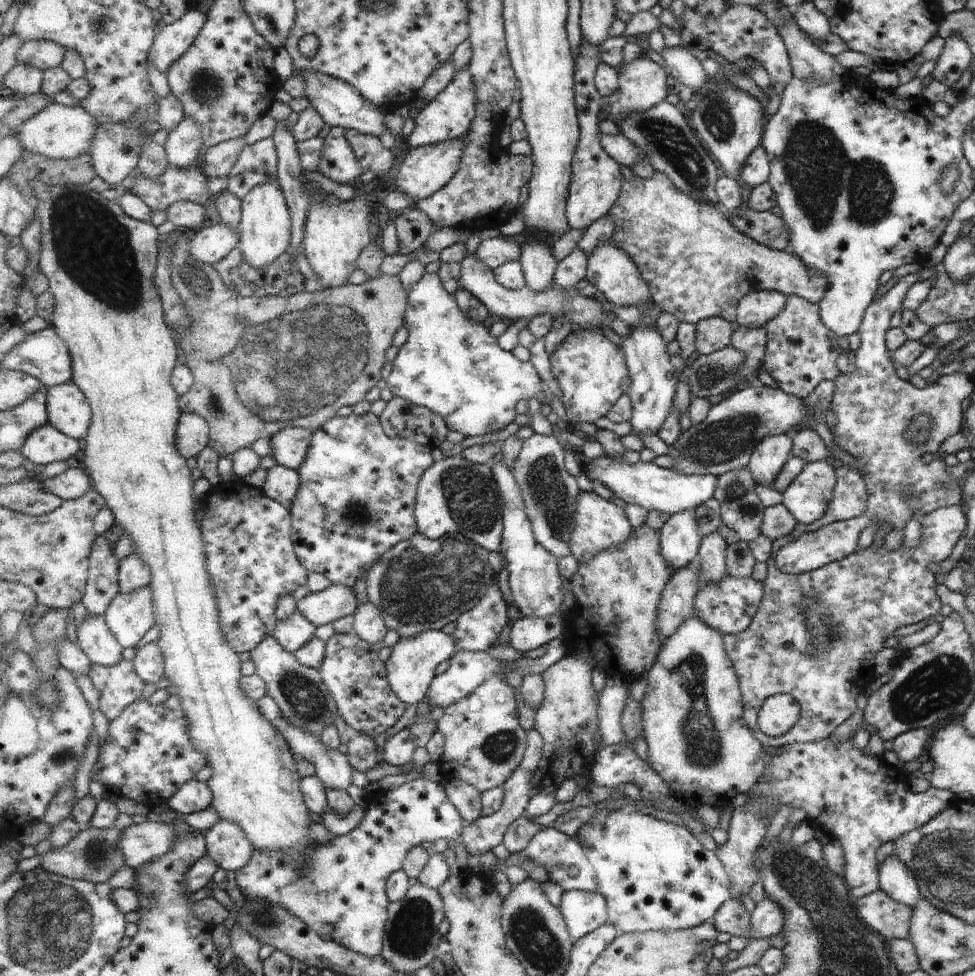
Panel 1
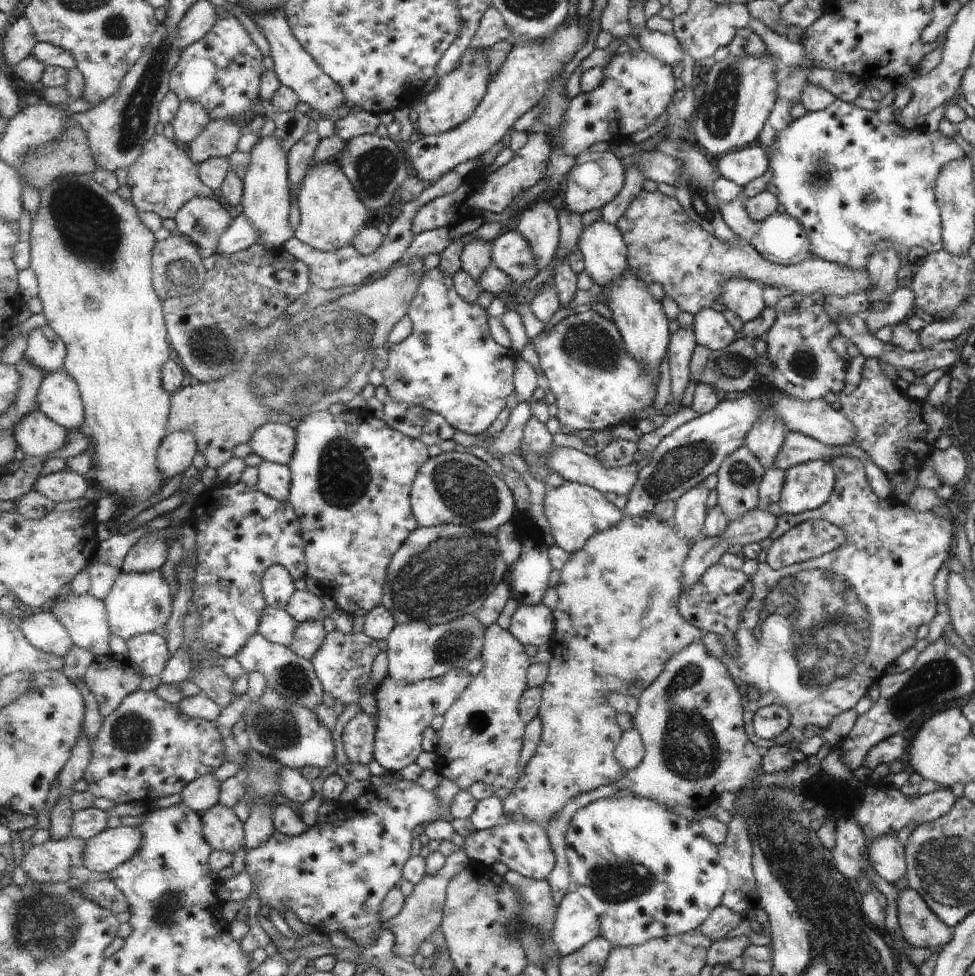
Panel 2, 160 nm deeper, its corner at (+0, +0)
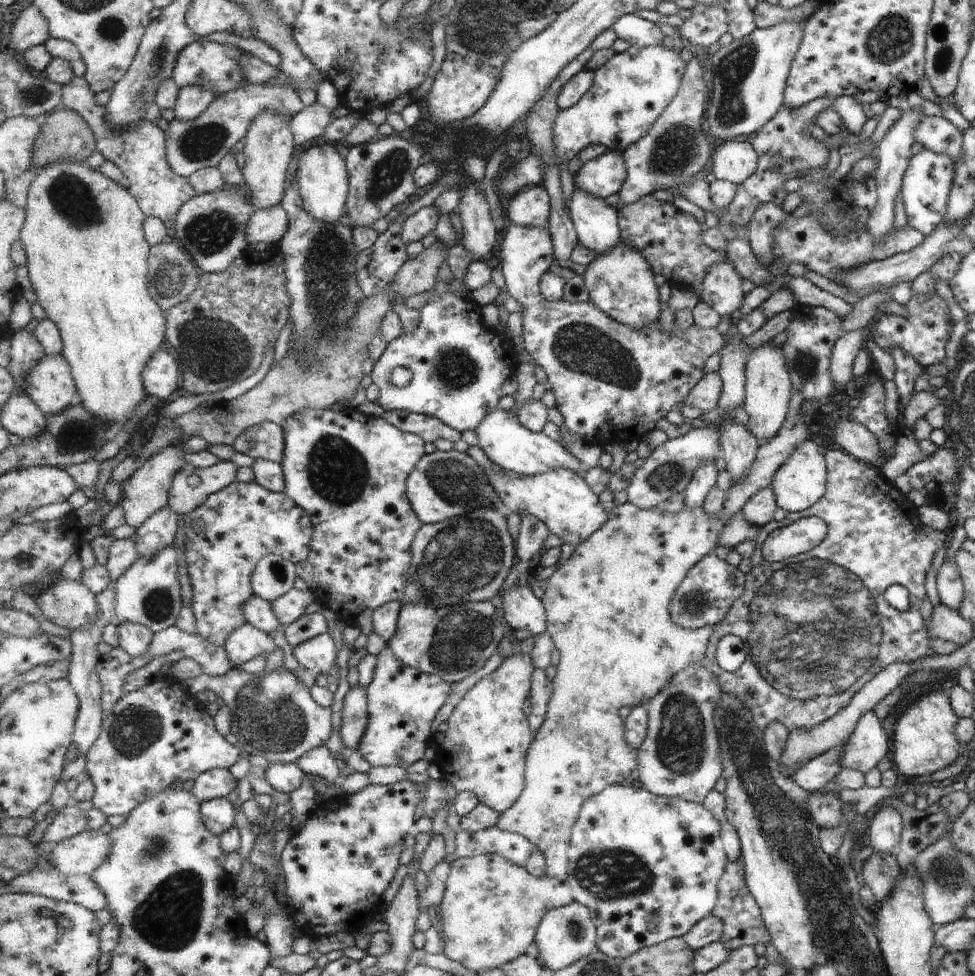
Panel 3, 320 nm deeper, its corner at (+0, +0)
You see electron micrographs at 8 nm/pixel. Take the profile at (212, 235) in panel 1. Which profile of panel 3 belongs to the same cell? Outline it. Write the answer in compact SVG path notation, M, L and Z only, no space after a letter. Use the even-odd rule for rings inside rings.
M282 204L274 206L273 209L257 209L248 226L248 239L252 247L270 247L282 240L289 227L288 212Z

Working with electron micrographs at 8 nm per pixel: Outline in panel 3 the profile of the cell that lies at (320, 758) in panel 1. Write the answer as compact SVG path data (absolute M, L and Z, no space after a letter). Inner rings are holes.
M282 665L263 675L247 672L245 667L232 667L224 675L212 677L203 673L194 679L180 682L180 685L192 694L210 689L216 696L219 696L233 711L231 732L237 738L237 746L242 752L247 752L251 756L261 756L269 763L296 763L297 759L306 752L322 747L331 736L331 712L333 710L318 705L306 684L302 683L293 671L285 669Z

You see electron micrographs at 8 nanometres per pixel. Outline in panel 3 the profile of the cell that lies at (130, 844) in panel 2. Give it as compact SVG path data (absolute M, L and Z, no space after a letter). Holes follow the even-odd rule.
M93 829L51 845L52 865L65 876L85 876L95 872L105 863L113 846L110 834Z

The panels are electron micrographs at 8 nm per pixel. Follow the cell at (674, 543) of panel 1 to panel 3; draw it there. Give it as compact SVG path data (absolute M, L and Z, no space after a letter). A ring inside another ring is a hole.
M715 461L698 466L694 477L684 494L686 506L692 509L701 508L706 501L707 495L718 482L718 471Z

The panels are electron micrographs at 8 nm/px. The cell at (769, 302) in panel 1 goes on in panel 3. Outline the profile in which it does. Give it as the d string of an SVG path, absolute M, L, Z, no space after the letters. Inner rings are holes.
M728 262L711 265L703 281L701 300L710 304L722 316L733 314L743 302L746 293L741 288L742 276Z

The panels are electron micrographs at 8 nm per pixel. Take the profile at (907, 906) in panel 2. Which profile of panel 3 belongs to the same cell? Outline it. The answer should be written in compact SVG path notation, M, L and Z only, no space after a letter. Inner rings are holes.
M869 855L862 863L863 882L873 893L874 899L878 903L884 901L889 891L898 881L898 862L893 855Z

